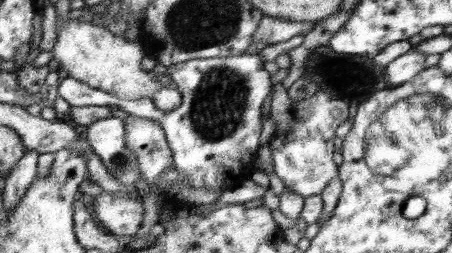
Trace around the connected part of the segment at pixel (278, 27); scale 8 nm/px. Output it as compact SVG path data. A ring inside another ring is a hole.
M264 16L260 20L258 29L252 38L252 43L260 41L266 45L286 42L298 35L306 35L316 23L288 21L279 17Z

